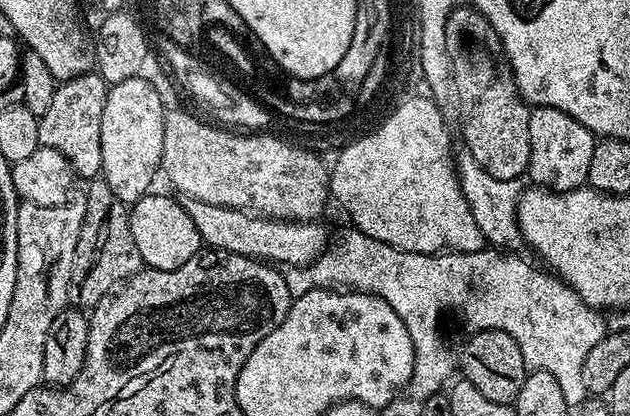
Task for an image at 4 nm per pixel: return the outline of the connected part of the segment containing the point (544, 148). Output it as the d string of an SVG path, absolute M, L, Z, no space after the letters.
M540 105L530 109L525 138L530 144L525 172L535 181L535 186L546 191L566 193L569 189L581 189L587 184L586 176L596 138L579 121L559 109Z

